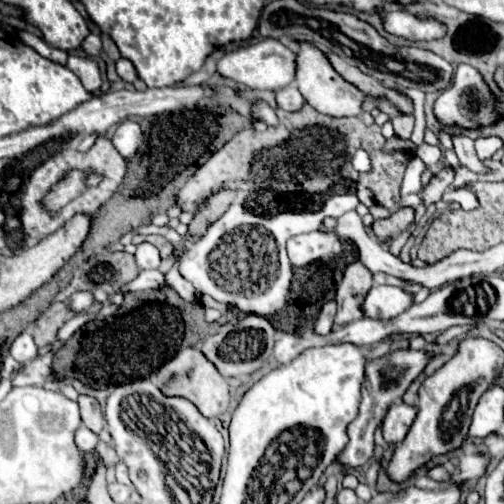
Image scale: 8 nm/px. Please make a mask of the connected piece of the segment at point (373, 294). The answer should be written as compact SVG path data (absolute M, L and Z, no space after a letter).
M373 286L365 298L365 316L369 318L395 318L413 304L413 294L399 286Z

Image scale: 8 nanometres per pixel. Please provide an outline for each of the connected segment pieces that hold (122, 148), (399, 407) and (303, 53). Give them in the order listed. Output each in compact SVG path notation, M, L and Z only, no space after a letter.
M135 120L121 122L117 126L117 130L113 132L113 144L121 156L125 156L125 158L135 156L139 144L141 144L141 126Z
M405 402L393 404L387 410L387 414L383 418L383 426L381 426L385 442L399 444L407 436L407 430L411 428L411 424L415 420L415 414L417 414L415 406L407 406Z
M299 42L301 50L297 54L297 88L303 94L305 102L311 104L317 112L329 114L329 116L359 116L361 104L363 104L363 92L355 86L351 86L347 80L343 80L333 66L329 64L327 56L313 44L313 42Z

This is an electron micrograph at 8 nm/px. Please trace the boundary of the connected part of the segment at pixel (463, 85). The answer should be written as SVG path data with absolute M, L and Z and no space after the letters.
M459 64L457 74L451 80L451 86L447 90L441 90L439 98L435 100L433 114L445 128L461 128L461 130L473 130L483 126L497 124L503 116L497 114L497 96L491 92L479 70L475 70L469 64Z

